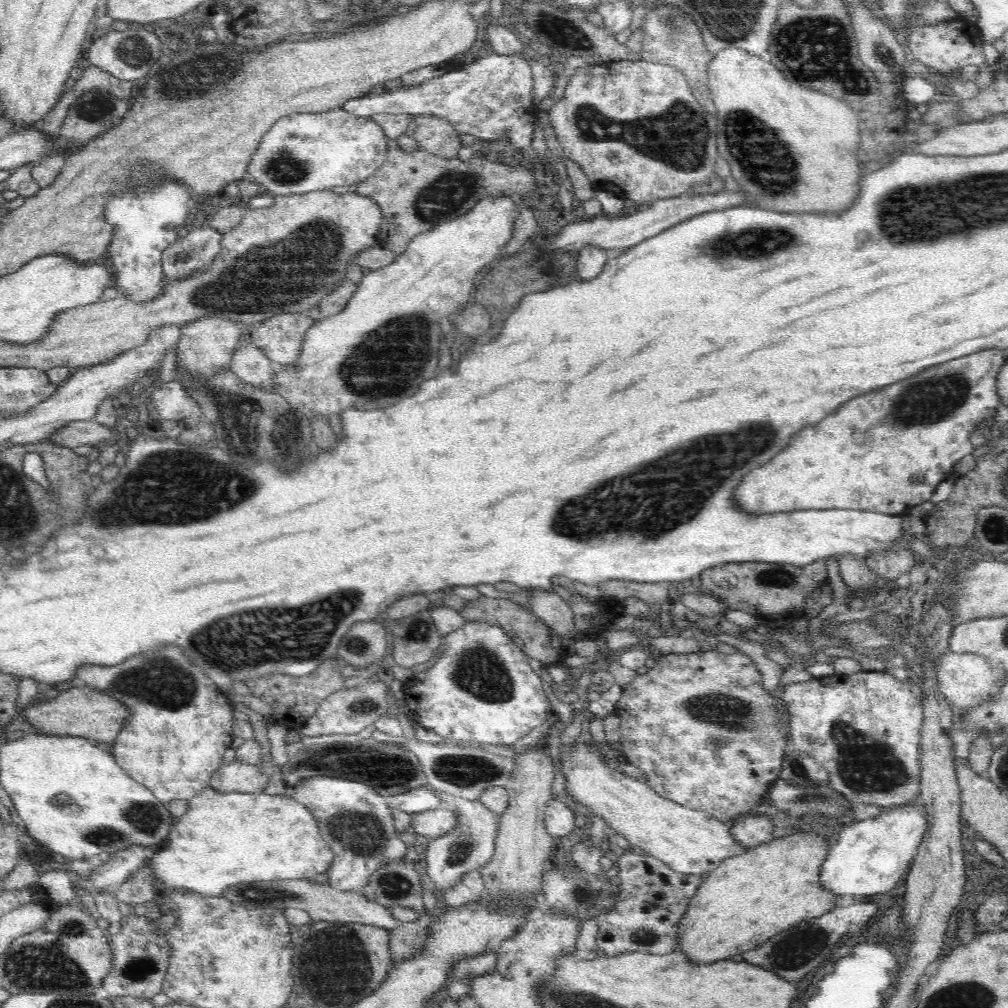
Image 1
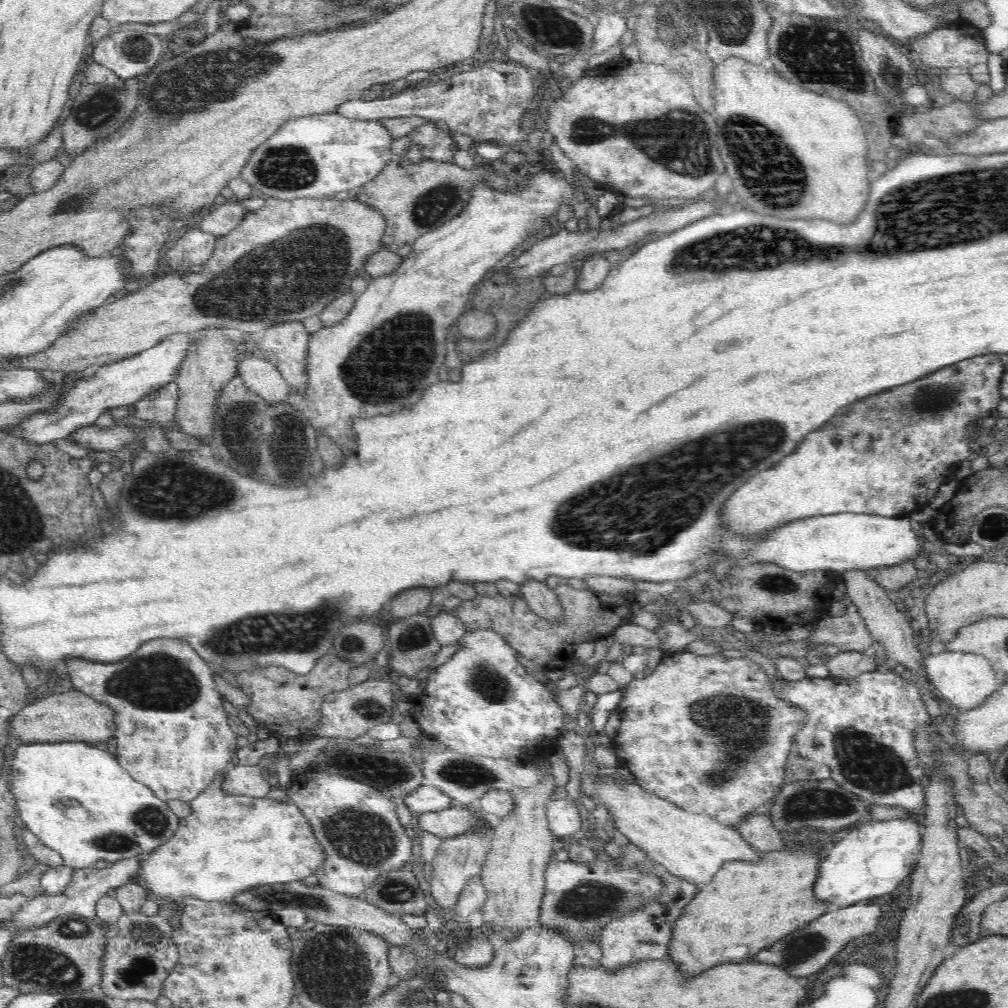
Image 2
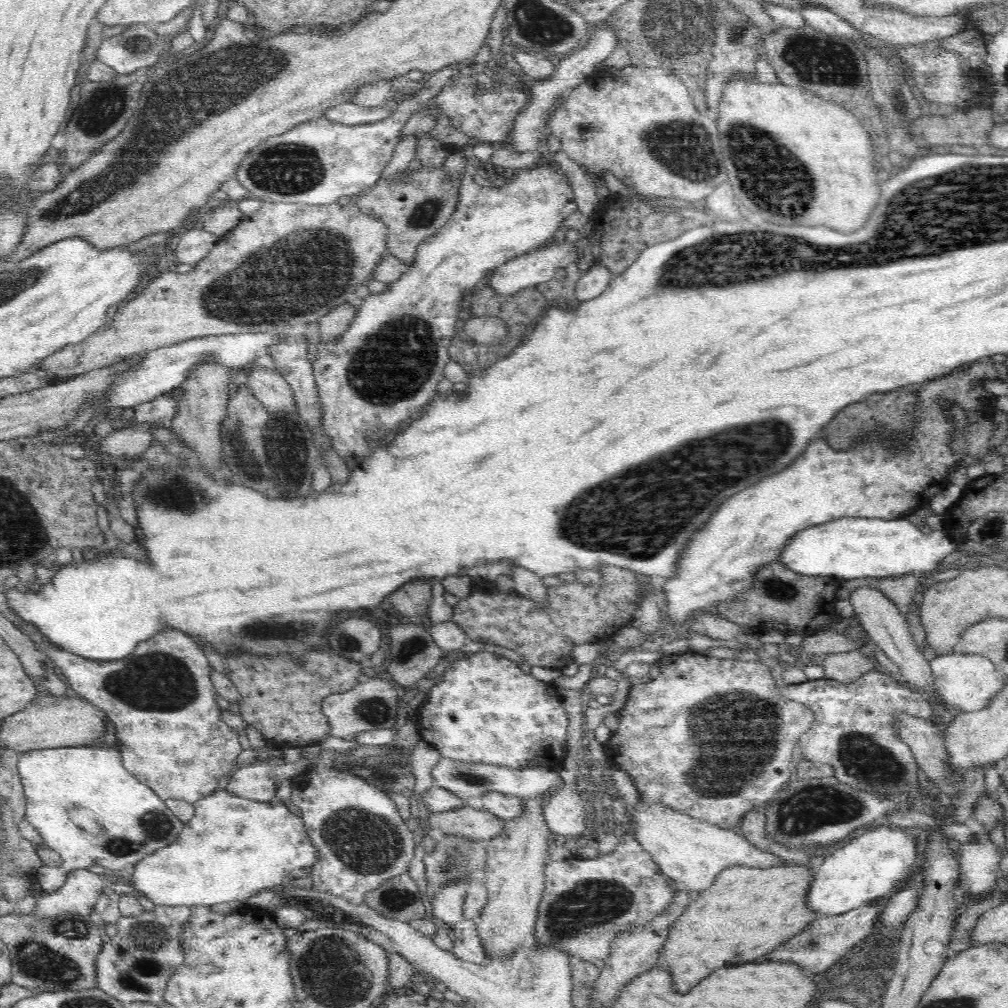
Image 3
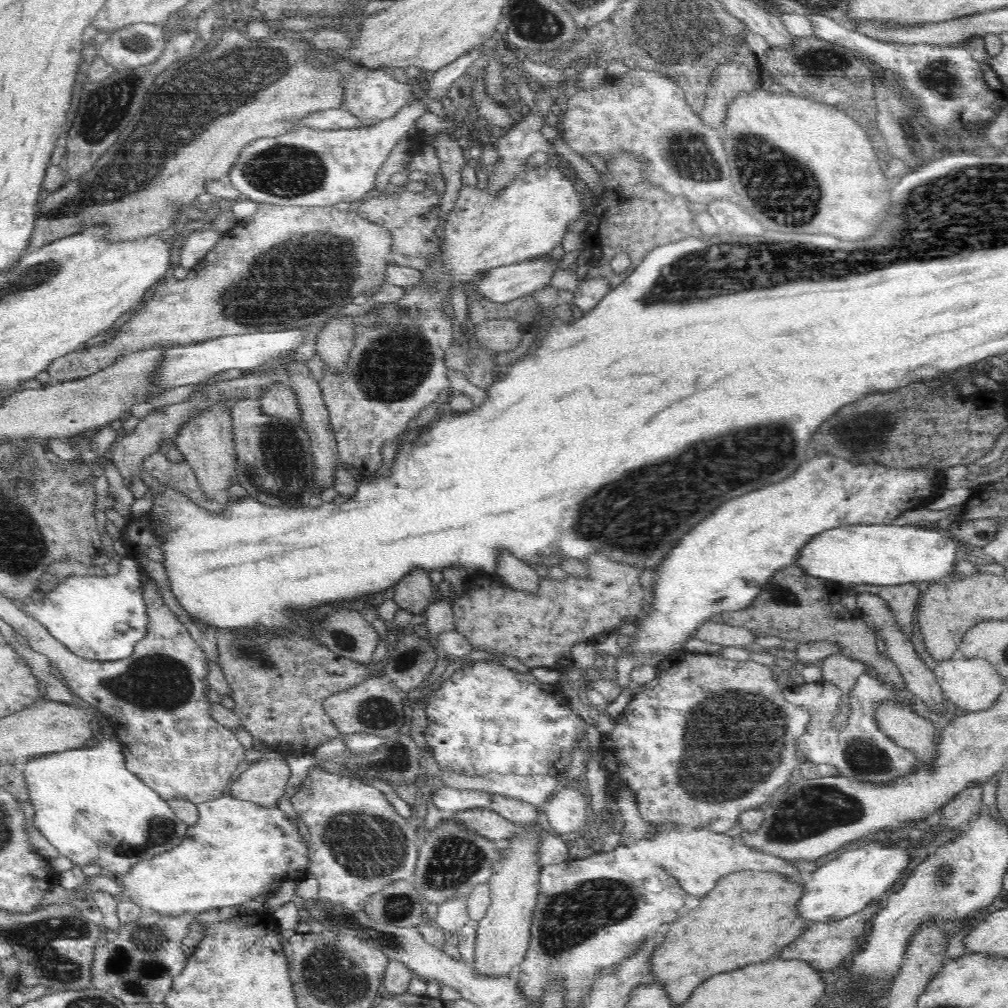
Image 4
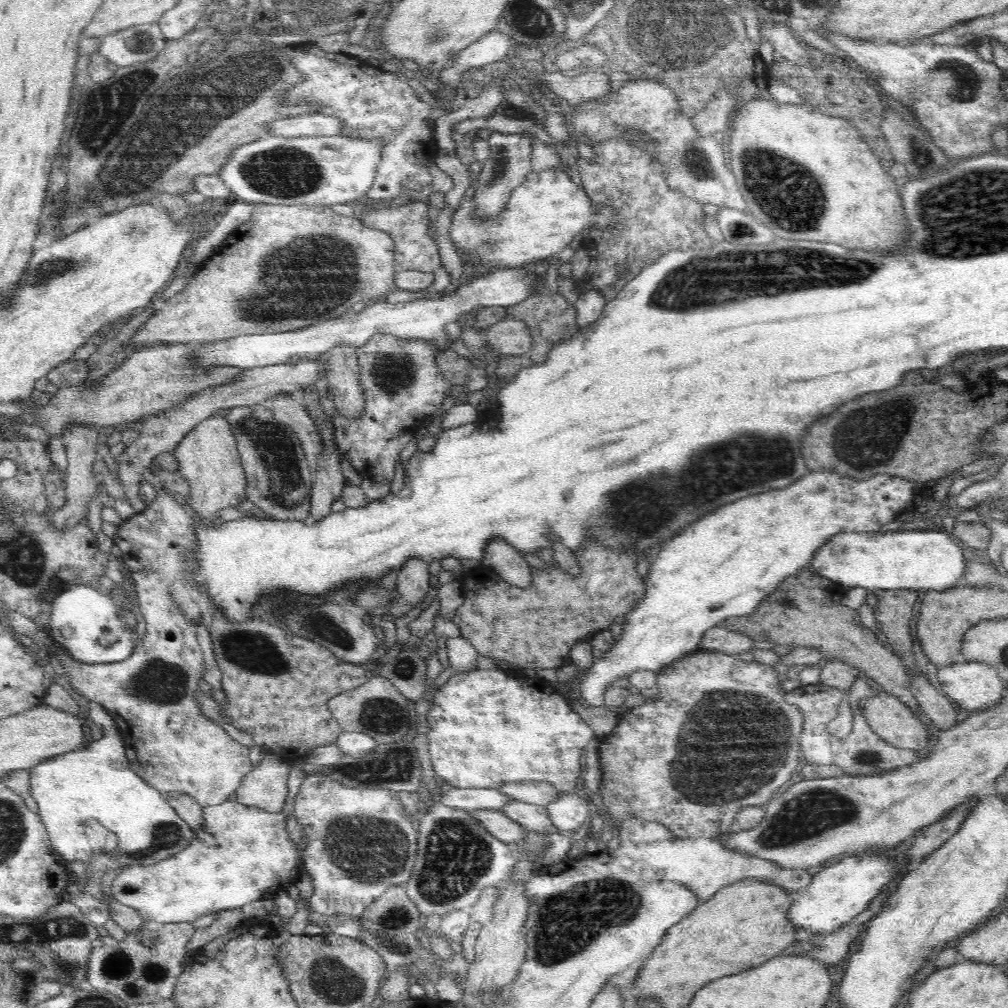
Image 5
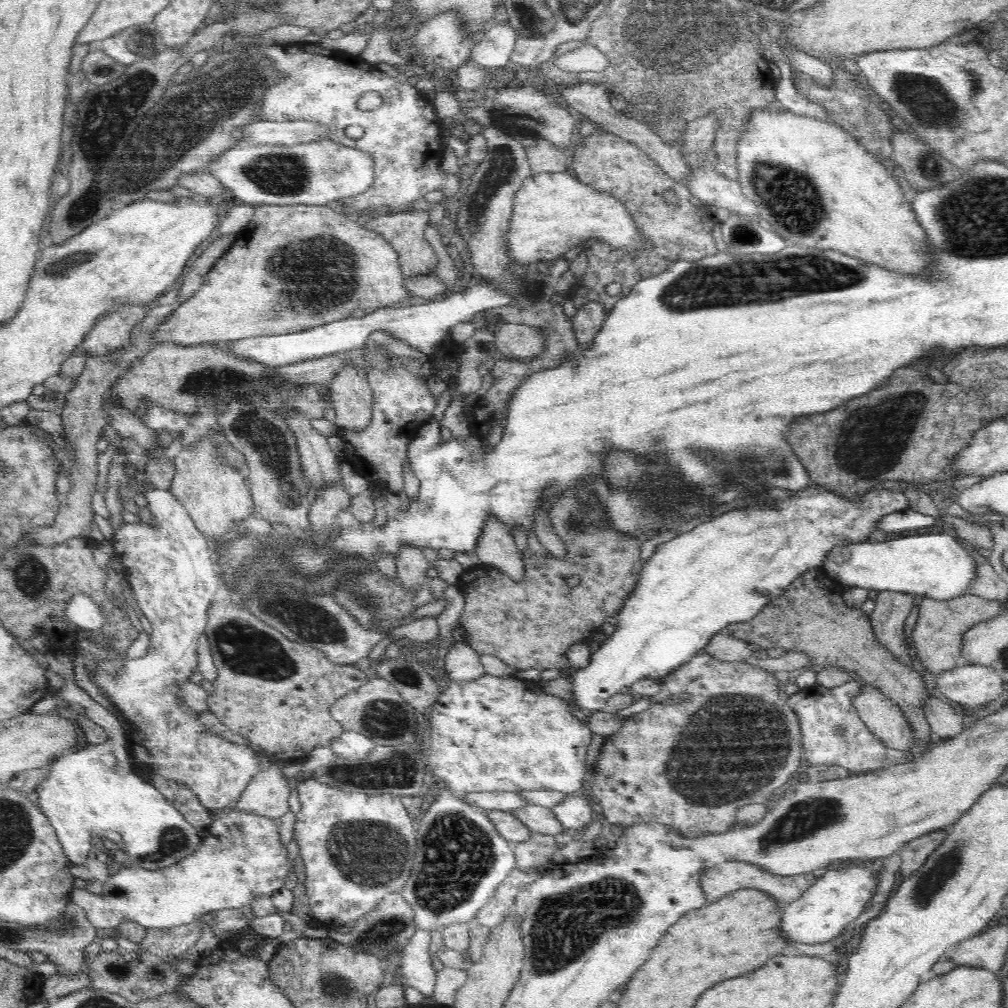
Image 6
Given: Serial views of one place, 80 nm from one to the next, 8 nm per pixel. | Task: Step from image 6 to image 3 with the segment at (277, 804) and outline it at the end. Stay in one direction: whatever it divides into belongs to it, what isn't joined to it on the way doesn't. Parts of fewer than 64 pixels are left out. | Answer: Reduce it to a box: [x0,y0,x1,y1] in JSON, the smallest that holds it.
[223,760,307,803]

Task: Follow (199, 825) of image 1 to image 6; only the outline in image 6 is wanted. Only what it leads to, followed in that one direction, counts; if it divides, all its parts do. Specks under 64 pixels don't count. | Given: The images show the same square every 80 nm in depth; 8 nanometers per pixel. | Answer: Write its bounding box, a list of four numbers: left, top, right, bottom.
[70,807,289,930]

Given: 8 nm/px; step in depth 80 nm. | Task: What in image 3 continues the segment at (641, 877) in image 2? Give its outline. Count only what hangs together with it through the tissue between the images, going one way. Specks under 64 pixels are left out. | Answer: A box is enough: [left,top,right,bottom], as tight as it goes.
[532,830,686,963]

